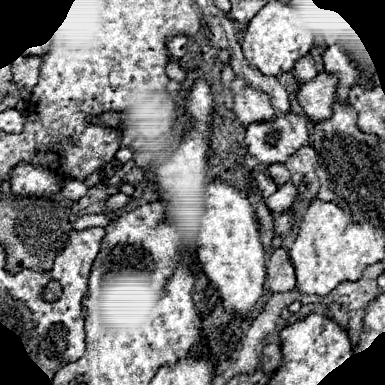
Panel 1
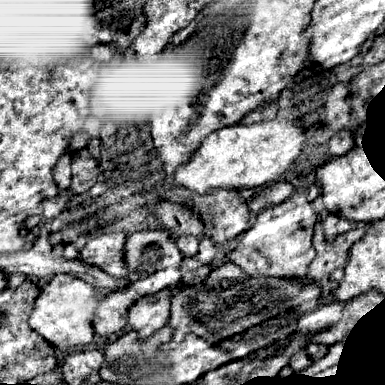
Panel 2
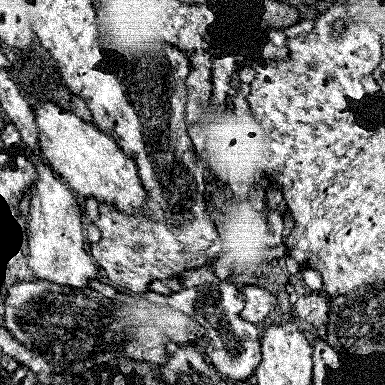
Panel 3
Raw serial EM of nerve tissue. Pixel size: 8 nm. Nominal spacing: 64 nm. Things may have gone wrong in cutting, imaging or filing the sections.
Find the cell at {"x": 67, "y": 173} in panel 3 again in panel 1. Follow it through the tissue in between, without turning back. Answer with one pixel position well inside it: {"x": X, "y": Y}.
{"x": 230, "y": 253}

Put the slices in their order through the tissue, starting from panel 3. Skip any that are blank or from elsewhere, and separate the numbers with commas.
3, 2, 1

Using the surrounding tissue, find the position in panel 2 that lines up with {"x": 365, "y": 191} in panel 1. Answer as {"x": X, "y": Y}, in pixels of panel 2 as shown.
{"x": 245, "y": 307}

